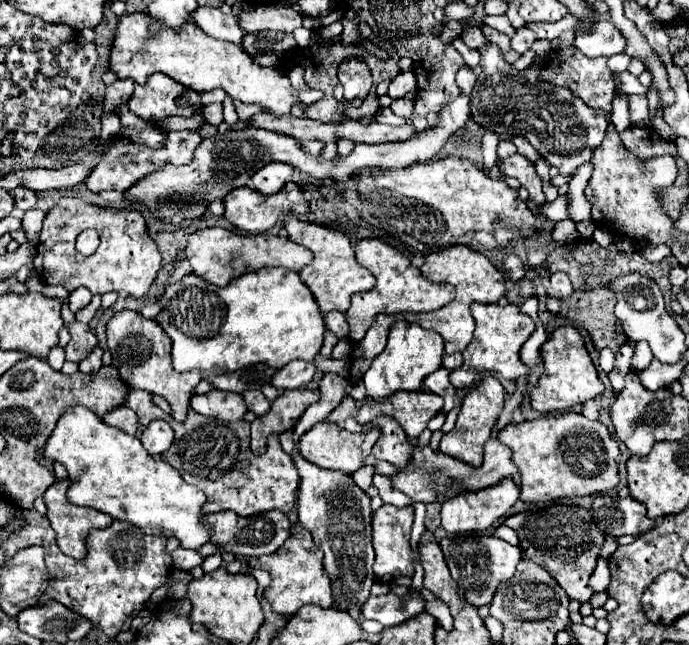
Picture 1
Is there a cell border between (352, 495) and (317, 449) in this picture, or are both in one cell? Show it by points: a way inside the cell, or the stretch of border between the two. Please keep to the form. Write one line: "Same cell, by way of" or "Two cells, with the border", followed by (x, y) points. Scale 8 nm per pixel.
Two cells, with the border (298, 447), (302, 457), (310, 461), (310, 463), (324, 469), (341, 470), (341, 472), (352, 474)

